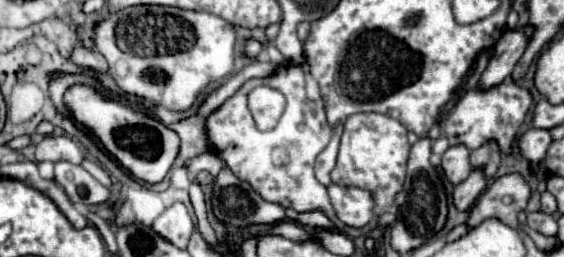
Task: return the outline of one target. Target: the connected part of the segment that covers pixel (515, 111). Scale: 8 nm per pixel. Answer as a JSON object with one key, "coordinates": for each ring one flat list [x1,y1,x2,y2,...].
{"coordinates":[[506,77,500,85,494,85,490,89,470,89,460,97,456,107,448,115,444,123,446,137,450,145,464,143,468,149,476,149,478,145,482,145,482,141,496,139,500,149,508,153,530,105,532,105,530,93,518,87,510,77]]}

